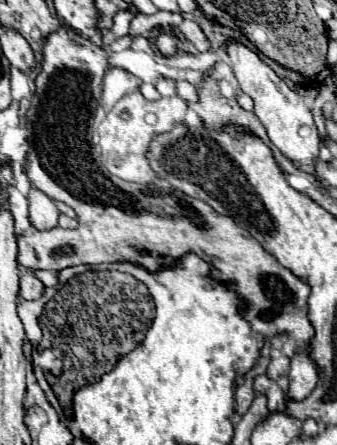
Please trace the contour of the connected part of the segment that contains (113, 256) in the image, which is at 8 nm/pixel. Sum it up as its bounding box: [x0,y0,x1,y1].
[18,26,318,400]

